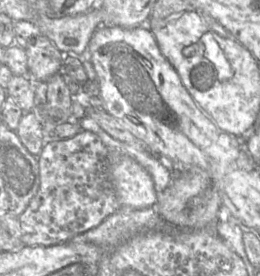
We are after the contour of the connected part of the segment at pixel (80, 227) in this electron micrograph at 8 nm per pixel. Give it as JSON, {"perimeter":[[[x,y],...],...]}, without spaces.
{"perimeter":[[[81,130],[67,139],[47,139],[38,155],[39,189],[25,211],[18,216],[24,246],[52,246],[68,242],[119,210],[120,203],[111,180],[115,157],[119,156],[122,155],[111,153],[100,137],[91,131]]]}

